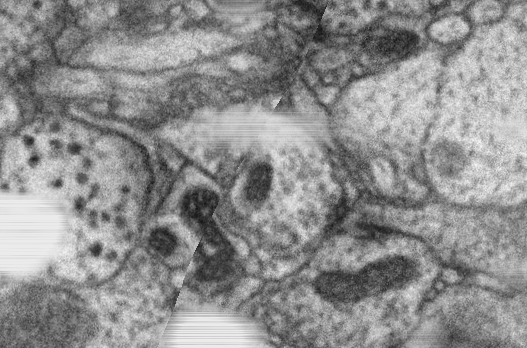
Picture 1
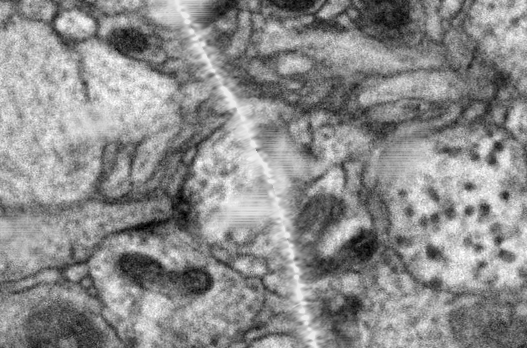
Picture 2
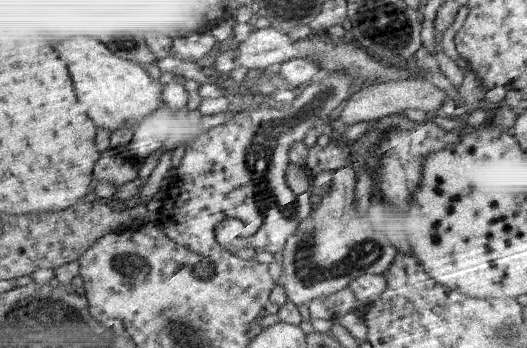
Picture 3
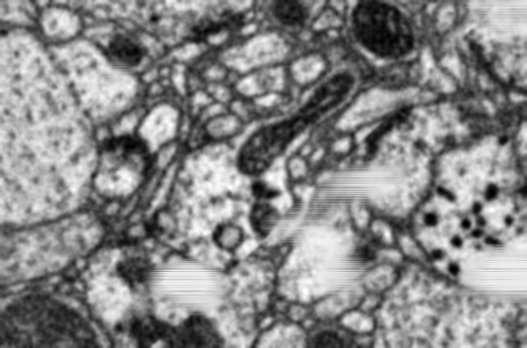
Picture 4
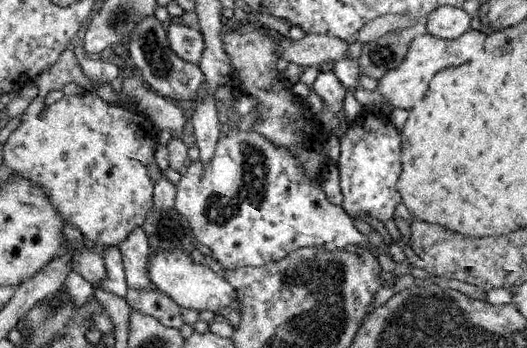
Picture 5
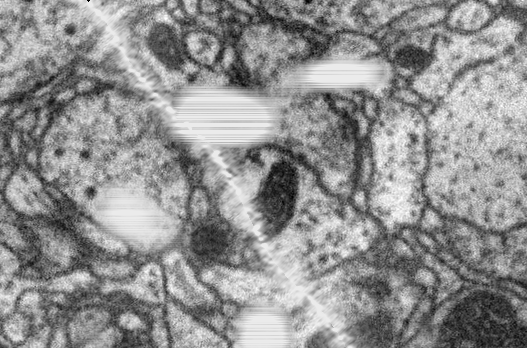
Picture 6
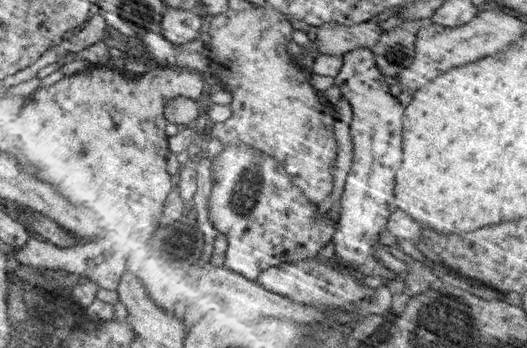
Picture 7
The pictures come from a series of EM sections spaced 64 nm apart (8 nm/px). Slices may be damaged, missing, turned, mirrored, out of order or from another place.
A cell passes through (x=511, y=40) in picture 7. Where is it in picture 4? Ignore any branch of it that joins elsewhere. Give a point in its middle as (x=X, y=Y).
(x=104, y=91)

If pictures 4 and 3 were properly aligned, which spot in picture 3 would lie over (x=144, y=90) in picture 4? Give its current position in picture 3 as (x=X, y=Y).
(x=145, y=85)

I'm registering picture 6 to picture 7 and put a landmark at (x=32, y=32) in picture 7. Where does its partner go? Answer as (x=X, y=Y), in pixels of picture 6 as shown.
(x=44, y=50)

